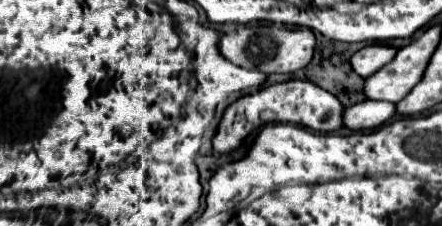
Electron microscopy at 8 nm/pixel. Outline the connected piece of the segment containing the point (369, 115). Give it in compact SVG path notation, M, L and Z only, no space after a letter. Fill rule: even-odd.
M363 101L345 111L345 127L349 129L375 129L393 119L397 113L391 101Z

